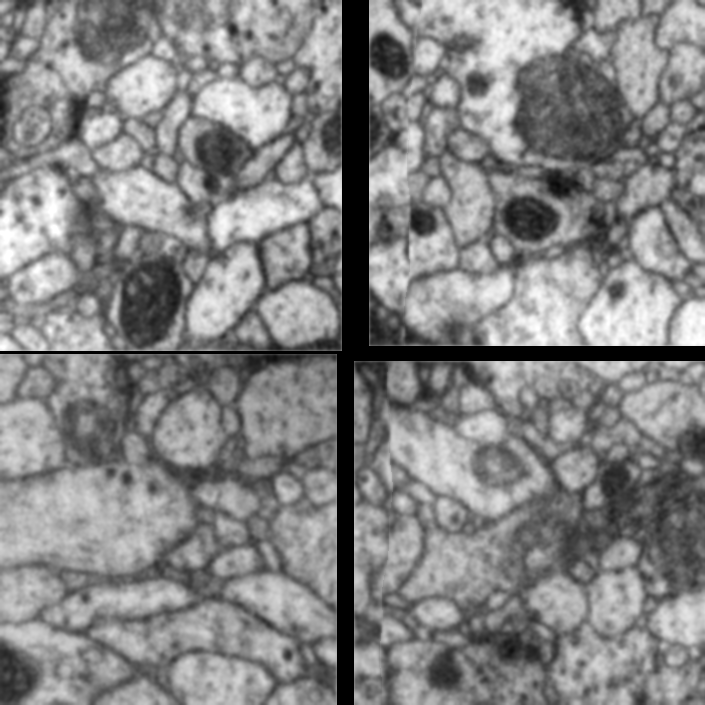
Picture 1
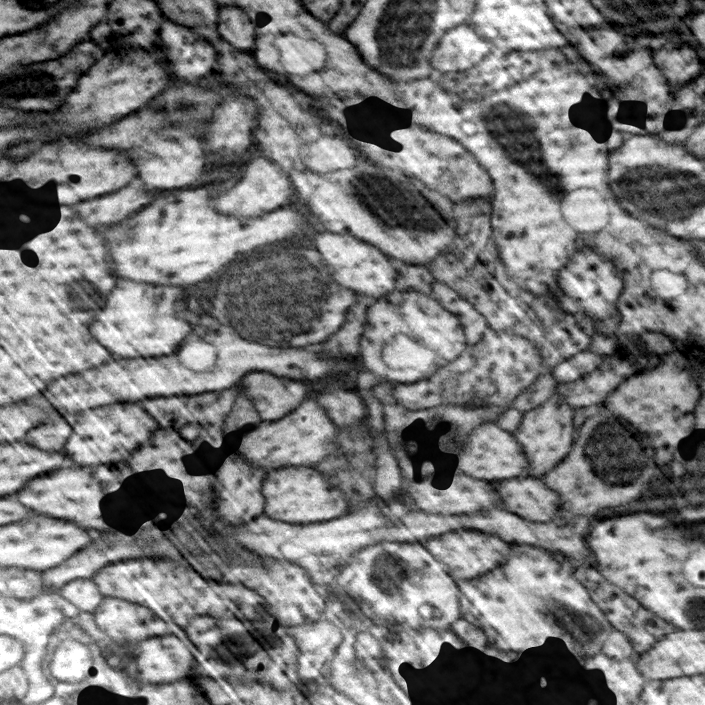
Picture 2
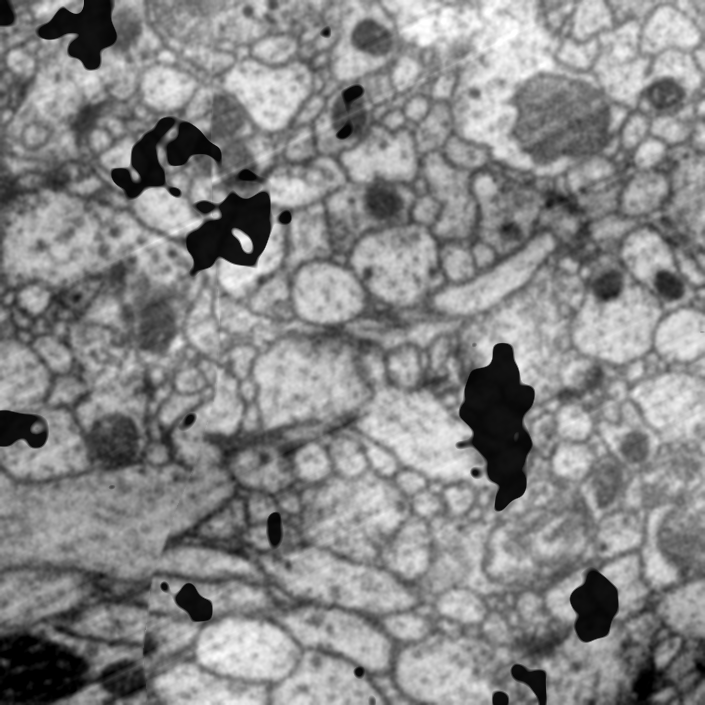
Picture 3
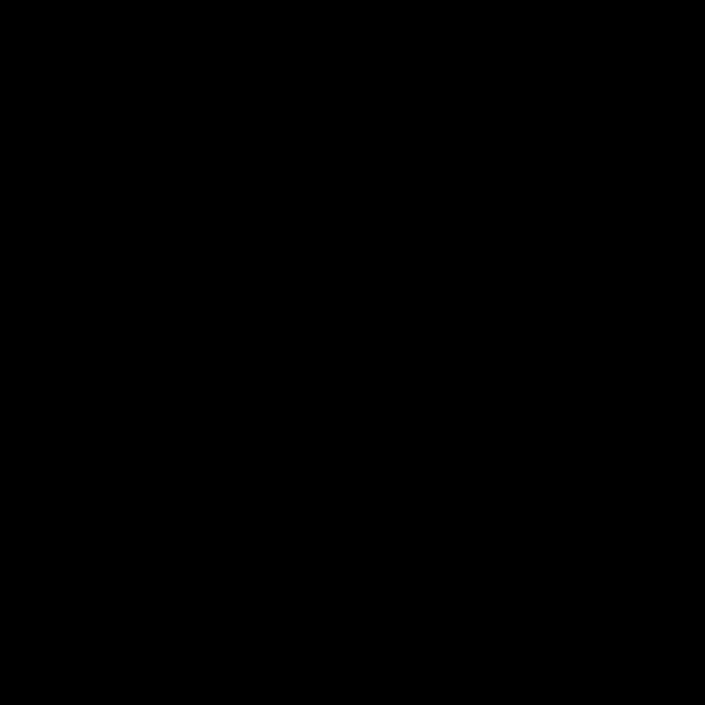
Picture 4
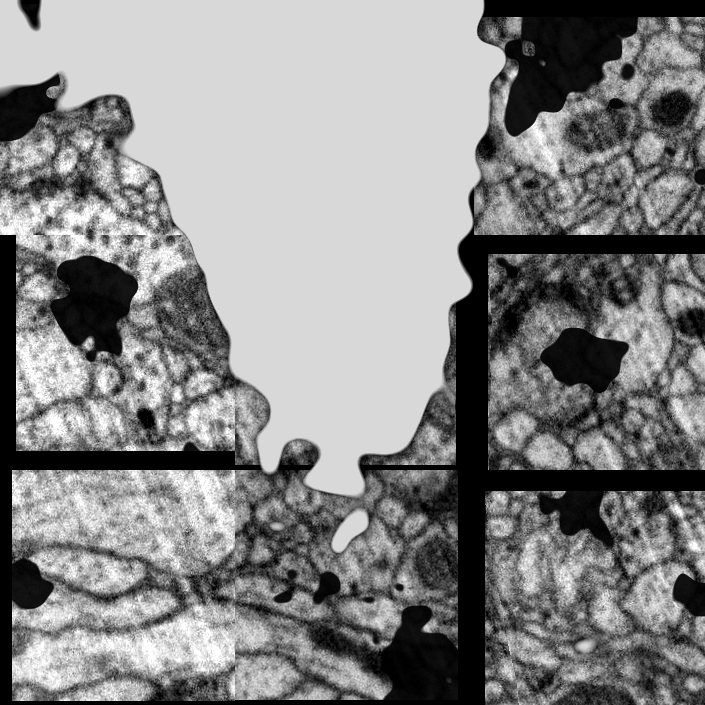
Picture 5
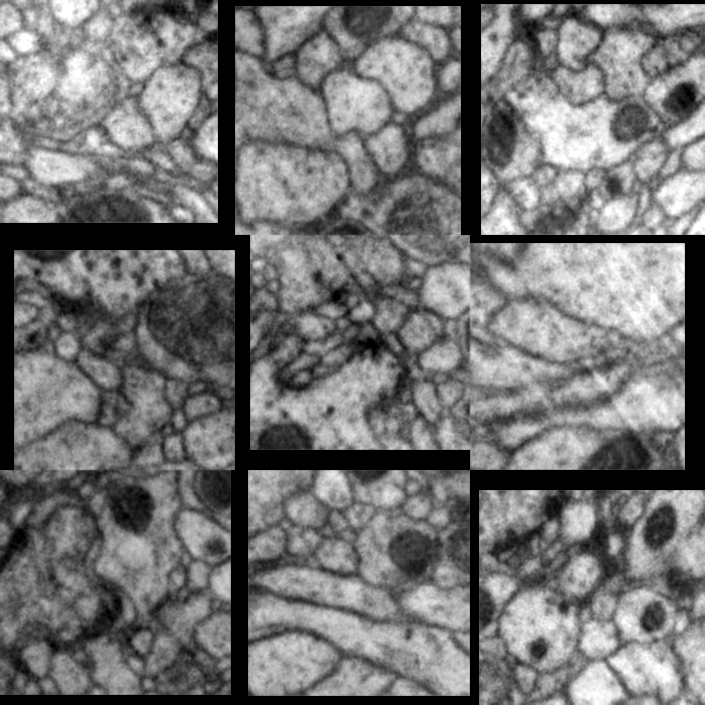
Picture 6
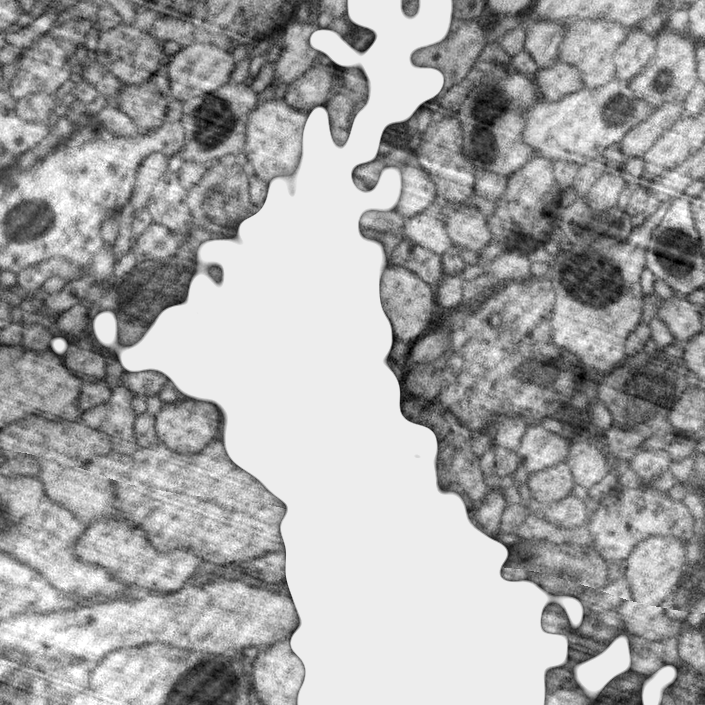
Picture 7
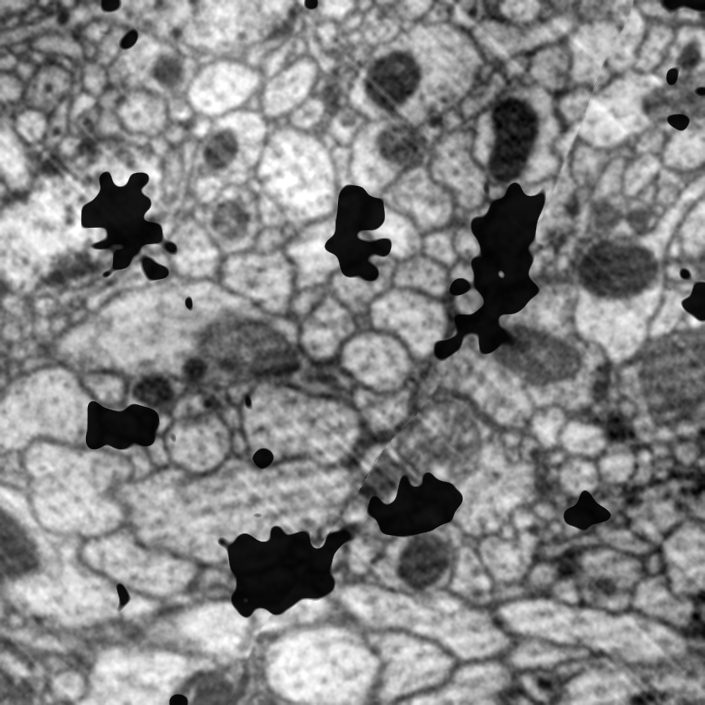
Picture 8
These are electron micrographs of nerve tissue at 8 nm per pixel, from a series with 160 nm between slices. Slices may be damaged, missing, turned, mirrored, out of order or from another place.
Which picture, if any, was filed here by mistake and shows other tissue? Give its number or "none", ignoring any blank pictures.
2

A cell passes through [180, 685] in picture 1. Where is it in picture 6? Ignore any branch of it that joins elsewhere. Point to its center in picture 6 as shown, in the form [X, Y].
[280, 666]

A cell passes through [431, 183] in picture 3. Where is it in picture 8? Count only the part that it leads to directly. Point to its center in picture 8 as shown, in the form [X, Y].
[452, 163]

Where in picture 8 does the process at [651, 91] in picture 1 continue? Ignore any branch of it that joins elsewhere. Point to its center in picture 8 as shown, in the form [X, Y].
[600, 53]

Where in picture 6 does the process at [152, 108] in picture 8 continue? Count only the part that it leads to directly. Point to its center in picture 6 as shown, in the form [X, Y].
[422, 329]

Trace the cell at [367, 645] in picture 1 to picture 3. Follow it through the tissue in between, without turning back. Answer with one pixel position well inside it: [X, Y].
[406, 628]

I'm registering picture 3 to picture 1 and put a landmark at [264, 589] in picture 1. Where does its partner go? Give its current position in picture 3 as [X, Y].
[283, 555]

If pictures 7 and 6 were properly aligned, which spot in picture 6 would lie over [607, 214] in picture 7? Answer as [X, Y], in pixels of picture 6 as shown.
[633, 220]

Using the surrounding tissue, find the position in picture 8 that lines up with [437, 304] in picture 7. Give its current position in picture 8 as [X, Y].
[446, 320]

